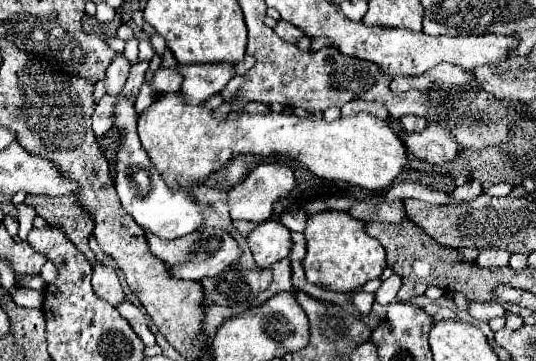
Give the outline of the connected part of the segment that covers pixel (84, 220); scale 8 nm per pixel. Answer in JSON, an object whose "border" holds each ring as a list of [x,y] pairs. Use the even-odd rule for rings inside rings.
{"border":[[[26,195],[26,205],[32,205],[46,223],[62,227],[68,233],[68,239],[92,261],[96,263],[94,253],[88,247],[88,237],[94,231],[94,219],[88,209],[84,209],[74,195],[64,195],[56,199],[48,199],[44,195]]]}

